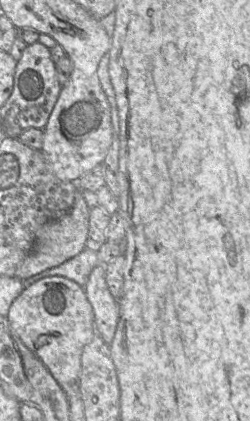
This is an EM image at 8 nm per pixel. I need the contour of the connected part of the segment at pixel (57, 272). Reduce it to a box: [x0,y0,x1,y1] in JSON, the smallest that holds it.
[22,248,102,287]

